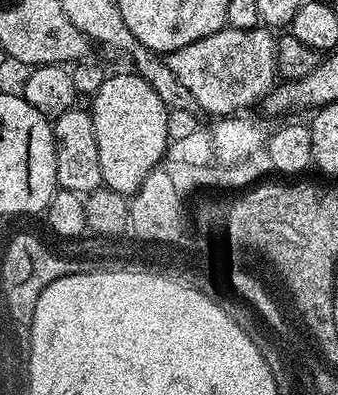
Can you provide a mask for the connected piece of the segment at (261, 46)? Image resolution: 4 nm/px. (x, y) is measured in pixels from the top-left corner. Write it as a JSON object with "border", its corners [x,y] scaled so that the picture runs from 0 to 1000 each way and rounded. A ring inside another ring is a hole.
{"border":[[[775,63],[746,73],[666,66],[615,94],[592,94],[592,104],[568,104],[568,114],[488,132],[485,152],[580,246],[601,284],[612,281],[621,296],[692,296],[749,261],[772,263],[775,248],[814,220],[825,197],[814,106],[814,91]]]}

